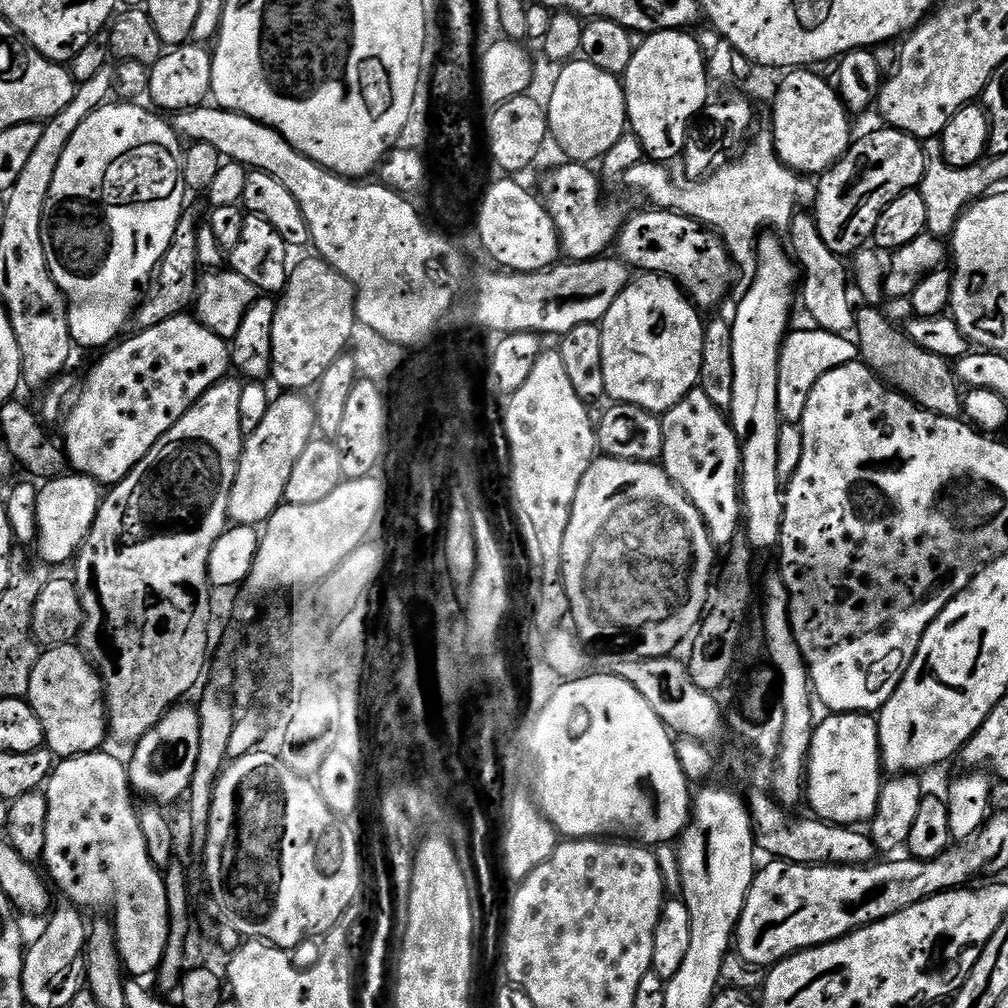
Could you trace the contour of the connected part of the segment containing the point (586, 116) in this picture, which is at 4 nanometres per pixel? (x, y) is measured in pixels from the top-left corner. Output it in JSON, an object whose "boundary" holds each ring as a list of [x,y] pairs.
{"boundary":[[[585,58],[568,61],[557,72],[550,98],[546,100],[549,135],[569,161],[595,163],[627,133],[623,83],[617,75],[602,71]]]}

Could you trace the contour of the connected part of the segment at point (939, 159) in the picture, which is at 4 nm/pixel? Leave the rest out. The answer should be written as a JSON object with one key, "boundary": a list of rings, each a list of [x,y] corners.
{"boundary":[[[932,137],[925,141],[923,147],[927,164],[925,176],[920,182],[918,191],[926,204],[928,232],[931,235],[946,238],[956,228],[956,223],[965,208],[972,201],[981,199],[997,187],[994,176],[999,171],[998,162],[994,158],[976,164],[974,167],[954,168],[944,160],[939,137]]]}

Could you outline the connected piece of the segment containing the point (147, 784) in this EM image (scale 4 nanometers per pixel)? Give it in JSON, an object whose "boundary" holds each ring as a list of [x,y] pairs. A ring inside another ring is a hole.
{"boundary":[[[184,707],[170,709],[142,739],[135,741],[132,760],[127,761],[133,793],[141,792],[160,806],[174,803],[180,795],[181,799],[192,787],[194,766],[198,762],[200,713],[195,707]]]}

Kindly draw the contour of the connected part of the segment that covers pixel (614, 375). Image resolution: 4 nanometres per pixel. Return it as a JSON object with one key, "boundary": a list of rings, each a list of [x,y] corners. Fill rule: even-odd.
{"boundary":[[[640,274],[629,279],[628,285],[618,294],[614,306],[600,321],[602,334],[602,378],[609,401],[633,404],[647,412],[668,412],[686,394],[699,385],[702,370],[702,346],[705,321],[692,303],[687,292],[669,276]]]}

